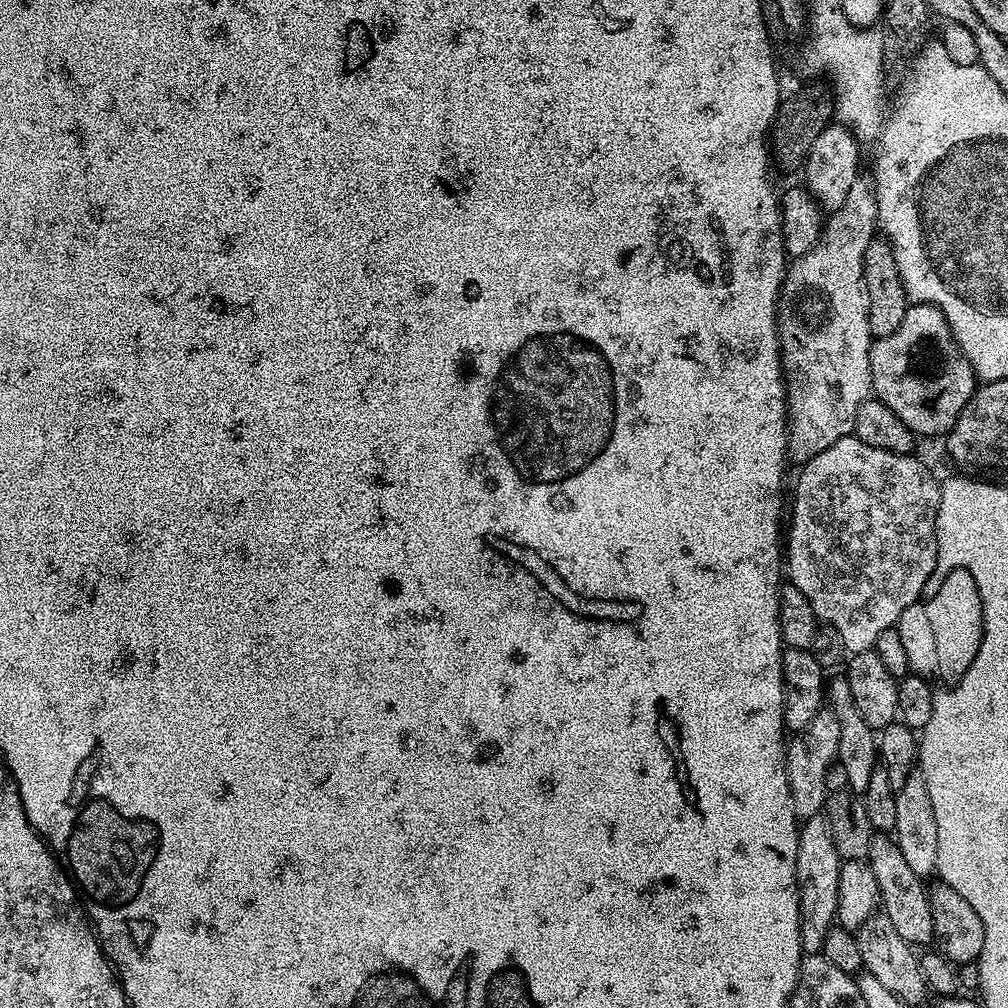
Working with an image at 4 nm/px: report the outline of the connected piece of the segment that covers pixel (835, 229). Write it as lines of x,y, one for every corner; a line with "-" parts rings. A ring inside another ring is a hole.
861,178
850,186
846,202
827,217
820,243
806,254
795,257
784,274
780,303
776,306
776,329
780,332
780,363
784,369
788,454
803,462
834,446
838,438
856,431
860,408
872,392
870,350
874,337
870,330
870,294
866,292
864,255
878,232
878,202
873,181

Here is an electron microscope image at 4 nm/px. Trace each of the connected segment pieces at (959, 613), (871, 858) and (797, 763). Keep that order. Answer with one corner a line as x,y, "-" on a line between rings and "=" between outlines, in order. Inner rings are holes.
956,568
935,589
932,597
912,604
902,614
898,625
909,669
929,681
955,682
974,662
980,639
984,637
984,619
980,591
967,568
=
884,834
873,835
867,861
870,870
874,870
875,881
878,882
882,914
890,918
894,930
898,930
898,934
907,944
931,945
928,943
936,936
932,897
929,889
924,889
925,881
918,874
914,874
914,870
910,870
910,865
906,863
906,858
902,858
902,850
898,850
895,839
=
825,706
820,709
818,714
814,714
814,722
810,722
810,726
806,726
804,732
795,733
787,741
784,764
788,767
788,785
790,786
790,794
794,798
794,810
801,821
808,820
812,816
821,815
825,811
826,801
830,795
828,791
828,771
832,764
837,763
839,736
839,720
831,707

